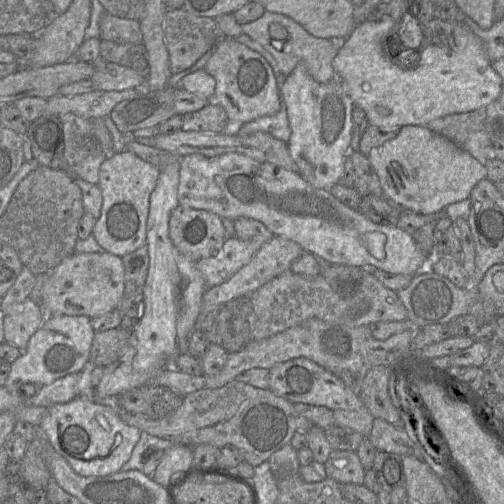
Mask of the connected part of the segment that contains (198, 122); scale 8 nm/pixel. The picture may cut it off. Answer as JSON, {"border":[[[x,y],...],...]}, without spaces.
{"border":[[[210,101],[202,109],[183,115],[182,130],[221,133],[228,120],[224,108],[215,101]]]}

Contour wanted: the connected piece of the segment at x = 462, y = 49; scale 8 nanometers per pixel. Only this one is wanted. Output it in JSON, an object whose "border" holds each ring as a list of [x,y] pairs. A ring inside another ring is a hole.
{"border":[[[386,14],[379,21],[356,25],[332,61],[335,77],[352,99],[354,107],[364,110],[369,125],[380,128],[424,126],[451,114],[477,110],[496,101],[502,79],[492,67],[482,40],[468,27],[453,23],[453,32],[434,28],[433,38],[424,38],[420,60],[414,67],[402,60],[409,56],[391,36],[396,22]]]}

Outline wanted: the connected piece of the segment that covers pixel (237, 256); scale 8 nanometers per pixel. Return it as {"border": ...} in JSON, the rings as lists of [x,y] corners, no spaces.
{"border":[[[227,237],[221,250],[214,257],[195,263],[207,288],[222,284],[246,265],[264,243]]]}

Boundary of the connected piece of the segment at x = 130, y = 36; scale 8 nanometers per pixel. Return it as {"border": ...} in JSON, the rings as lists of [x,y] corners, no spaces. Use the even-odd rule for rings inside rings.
{"border":[[[108,12],[100,17],[101,40],[114,41],[117,43],[143,44],[143,36],[140,29],[140,21],[120,18]]]}

